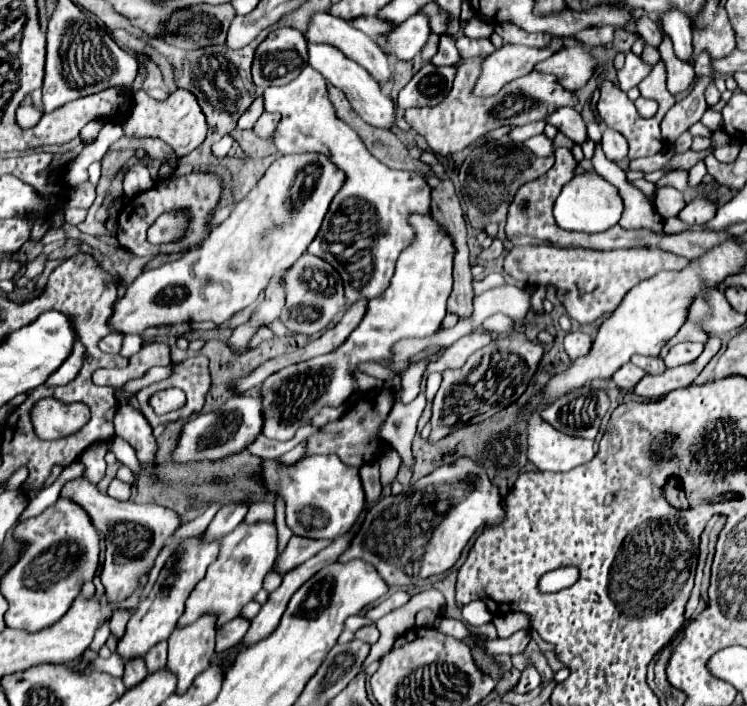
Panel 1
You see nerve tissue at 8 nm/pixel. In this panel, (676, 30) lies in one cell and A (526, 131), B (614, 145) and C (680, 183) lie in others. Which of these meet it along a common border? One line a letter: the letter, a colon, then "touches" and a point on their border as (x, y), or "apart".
A: apart
B: apart
C: apart

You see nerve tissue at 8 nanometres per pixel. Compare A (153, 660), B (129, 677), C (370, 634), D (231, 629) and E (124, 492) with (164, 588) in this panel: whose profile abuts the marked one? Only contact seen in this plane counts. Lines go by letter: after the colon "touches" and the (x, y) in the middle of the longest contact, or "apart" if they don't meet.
A: touches (154, 645)
B: touches (134, 657)
C: apart
D: apart
E: apart

